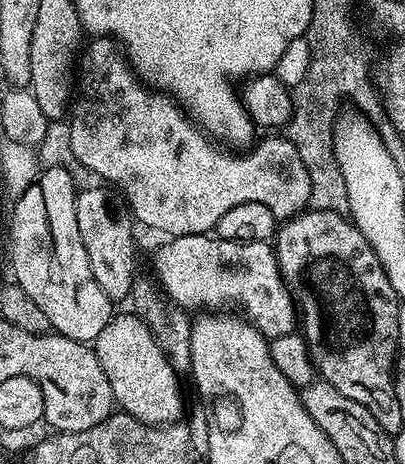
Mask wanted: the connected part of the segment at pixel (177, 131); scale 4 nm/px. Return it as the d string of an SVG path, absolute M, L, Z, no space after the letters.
M100 35L92 40L79 54L79 80L76 82L71 116L67 121L71 131L71 151L76 164L89 169L94 178L102 177L125 192L134 215L147 228L169 233L170 238L192 233L208 234L216 230L223 211L238 201L258 201L271 207L281 223L305 212L310 204L311 180L299 151L287 136L265 135L248 151L238 152L241 153L238 157L232 157L224 153L229 151L200 128L198 122L168 93L146 85L137 76L118 42Z

